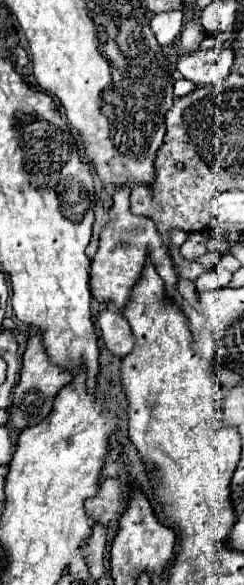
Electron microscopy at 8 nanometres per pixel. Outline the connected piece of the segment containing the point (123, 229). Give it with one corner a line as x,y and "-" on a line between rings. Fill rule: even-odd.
120,186
117,189
117,192
113,194
113,208
109,210
109,222
103,226
103,230
99,234
99,248
91,260
91,276
93,276
91,292
93,292
95,300
113,302
117,308
125,306
129,302
129,292
135,286
147,256
151,256
155,268
159,270
159,276
163,278
163,282
167,286
167,294
173,298
175,286
177,286
177,276
175,276
171,258
167,254
167,246
159,238
157,228
151,220
131,214
131,210
129,210
131,186

